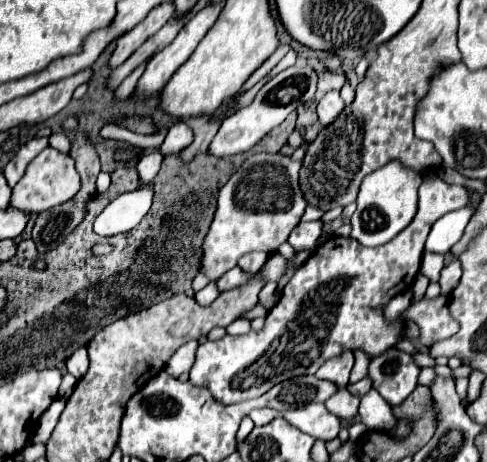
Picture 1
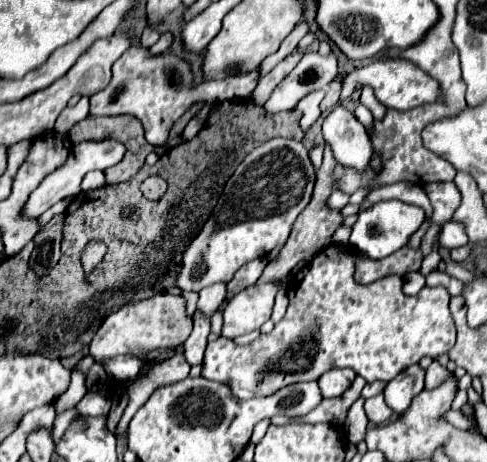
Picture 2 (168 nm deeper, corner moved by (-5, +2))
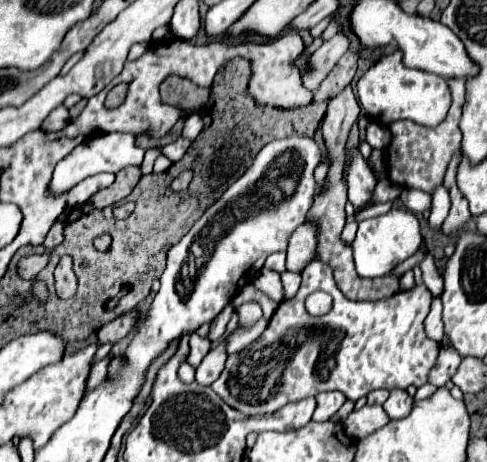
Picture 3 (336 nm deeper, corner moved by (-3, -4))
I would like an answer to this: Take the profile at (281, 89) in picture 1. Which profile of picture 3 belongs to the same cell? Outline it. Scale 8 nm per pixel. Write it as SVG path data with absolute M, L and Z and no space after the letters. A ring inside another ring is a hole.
M335 34L331 40L323 42L323 46L309 56L305 68L301 70L301 84L307 90L317 92L321 82L327 78L327 74L333 70L339 58L347 52L347 48L349 48L349 40L343 34Z

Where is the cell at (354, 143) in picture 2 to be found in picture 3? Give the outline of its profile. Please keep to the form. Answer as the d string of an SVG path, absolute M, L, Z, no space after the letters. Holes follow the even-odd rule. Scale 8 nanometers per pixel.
M349 148L347 152L347 186L349 186L349 202L355 206L355 210L367 206L373 188L377 184L377 178L373 174L373 170L369 168L367 160L363 158L363 154L359 152L359 148Z

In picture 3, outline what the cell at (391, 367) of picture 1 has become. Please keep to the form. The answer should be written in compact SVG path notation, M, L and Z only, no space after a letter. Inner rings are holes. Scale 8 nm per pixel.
M391 390L383 408L385 408L385 412L389 414L391 420L399 420L399 418L405 418L411 412L413 398L407 394L407 390Z

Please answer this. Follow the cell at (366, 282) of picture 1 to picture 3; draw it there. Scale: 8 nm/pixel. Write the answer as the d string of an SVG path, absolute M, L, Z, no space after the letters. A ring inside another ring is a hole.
M311 262L301 272L301 276L303 282L299 292L293 298L287 298L279 304L261 338L255 340L251 346L243 348L241 352L229 354L221 376L211 384L211 388L229 406L241 410L243 414L257 416L275 412L283 408L287 402L315 396L323 390L341 390L347 398L359 400L361 396L367 396L375 388L393 390L393 388L407 388L411 384L415 386L427 384L427 374L431 372L431 366L435 366L435 358L439 356L441 344L425 334L423 322L429 314L432 295L423 283L417 284L414 289L397 292L395 296L377 302L371 300L353 302L347 300L345 294L337 288L333 270L327 264ZM315 290L323 290L333 296L335 304L327 316L311 316L305 308L305 298Z

